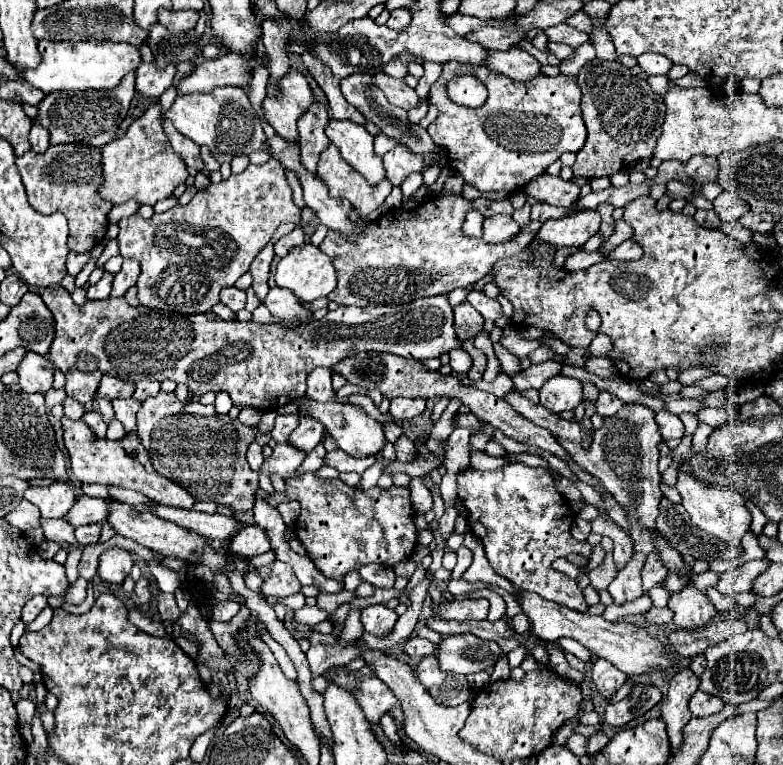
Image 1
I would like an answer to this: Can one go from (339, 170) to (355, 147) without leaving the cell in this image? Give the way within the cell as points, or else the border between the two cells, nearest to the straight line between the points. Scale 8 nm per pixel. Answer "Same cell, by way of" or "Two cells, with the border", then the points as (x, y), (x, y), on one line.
Two cells, with the border (331, 144), (339, 148), (341, 157), (358, 174), (365, 177), (370, 186), (376, 187), (379, 183), (384, 182), (386, 178)

